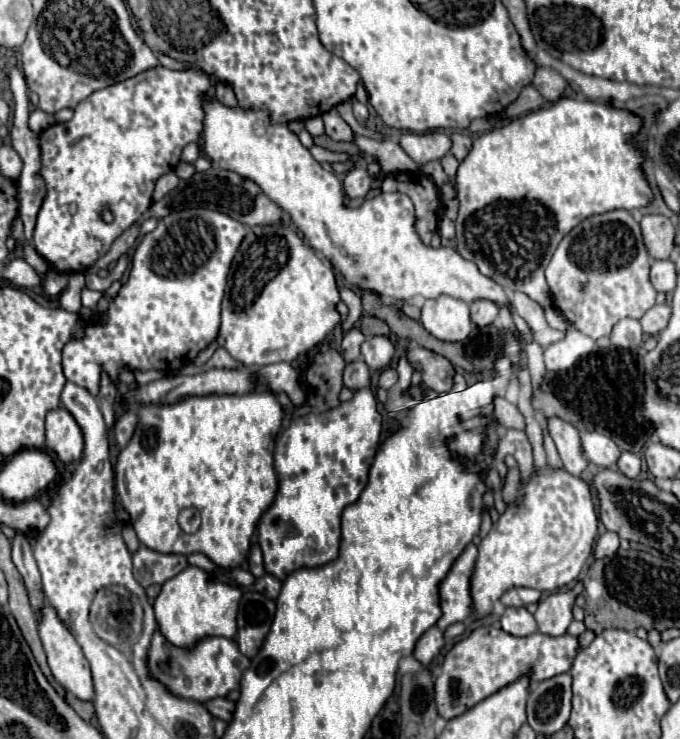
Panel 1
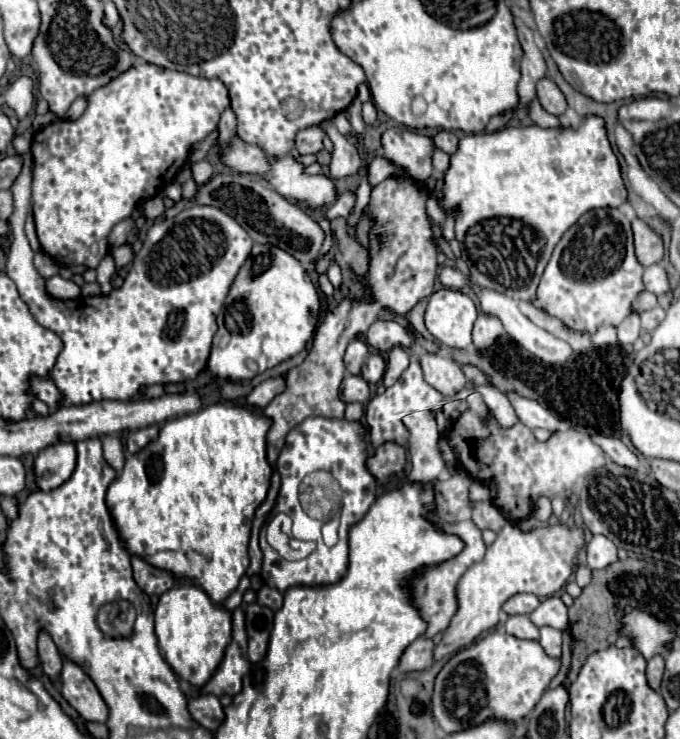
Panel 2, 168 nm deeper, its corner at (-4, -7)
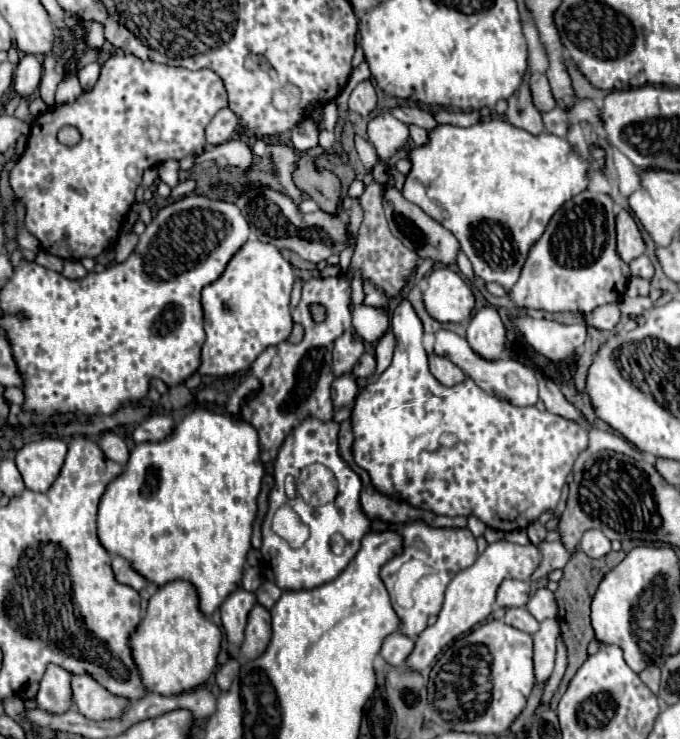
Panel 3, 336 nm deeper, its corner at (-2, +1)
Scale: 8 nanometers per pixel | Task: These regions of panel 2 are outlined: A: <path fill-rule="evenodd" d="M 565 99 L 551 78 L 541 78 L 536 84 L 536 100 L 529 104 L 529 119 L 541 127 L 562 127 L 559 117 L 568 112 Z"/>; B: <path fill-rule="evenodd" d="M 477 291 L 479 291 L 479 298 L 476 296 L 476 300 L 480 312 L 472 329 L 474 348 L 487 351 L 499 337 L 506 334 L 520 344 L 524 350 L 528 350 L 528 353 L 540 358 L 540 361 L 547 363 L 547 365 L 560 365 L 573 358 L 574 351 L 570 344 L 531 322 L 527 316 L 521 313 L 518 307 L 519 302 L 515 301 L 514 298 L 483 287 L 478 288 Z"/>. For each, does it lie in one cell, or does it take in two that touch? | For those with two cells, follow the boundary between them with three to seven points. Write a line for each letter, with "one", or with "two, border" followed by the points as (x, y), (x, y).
A: two, border (537, 98), (540, 105), (546, 111), (558, 117)
B: two, border (480, 312), (494, 315), (503, 326), (505, 333)

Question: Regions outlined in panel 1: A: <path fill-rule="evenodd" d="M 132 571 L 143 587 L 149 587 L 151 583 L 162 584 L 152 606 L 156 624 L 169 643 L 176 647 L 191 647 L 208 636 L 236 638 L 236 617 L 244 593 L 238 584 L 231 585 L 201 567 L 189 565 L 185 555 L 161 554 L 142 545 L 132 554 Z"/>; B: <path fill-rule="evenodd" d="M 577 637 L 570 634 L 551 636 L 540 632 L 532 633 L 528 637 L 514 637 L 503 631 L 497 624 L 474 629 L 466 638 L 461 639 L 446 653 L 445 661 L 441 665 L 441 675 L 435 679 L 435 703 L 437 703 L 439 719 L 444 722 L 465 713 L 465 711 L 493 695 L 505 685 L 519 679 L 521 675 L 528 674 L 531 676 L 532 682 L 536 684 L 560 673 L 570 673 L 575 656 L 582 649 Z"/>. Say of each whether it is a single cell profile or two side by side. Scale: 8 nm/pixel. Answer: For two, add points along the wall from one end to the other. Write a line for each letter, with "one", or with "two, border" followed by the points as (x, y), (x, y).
A: two, border (189, 565), (175, 574), (161, 583)
B: one

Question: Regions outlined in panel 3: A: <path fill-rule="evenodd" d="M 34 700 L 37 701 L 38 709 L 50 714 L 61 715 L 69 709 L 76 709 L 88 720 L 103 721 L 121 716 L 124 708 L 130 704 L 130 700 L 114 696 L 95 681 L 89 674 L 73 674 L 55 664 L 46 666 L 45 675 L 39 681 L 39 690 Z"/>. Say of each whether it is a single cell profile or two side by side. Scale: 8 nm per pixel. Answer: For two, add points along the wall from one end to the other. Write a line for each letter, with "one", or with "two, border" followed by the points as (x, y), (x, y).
A: two, border (72, 675), (69, 679), (69, 684), (71, 705), (73, 707)

